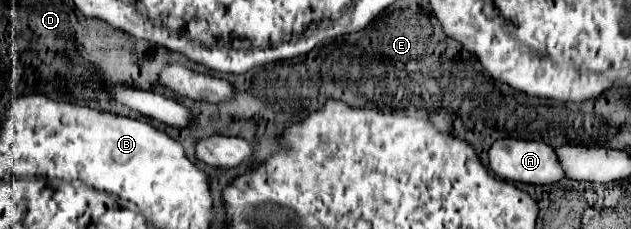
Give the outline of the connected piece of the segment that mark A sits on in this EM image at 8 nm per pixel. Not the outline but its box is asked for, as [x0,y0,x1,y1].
[490,139,564,185]

